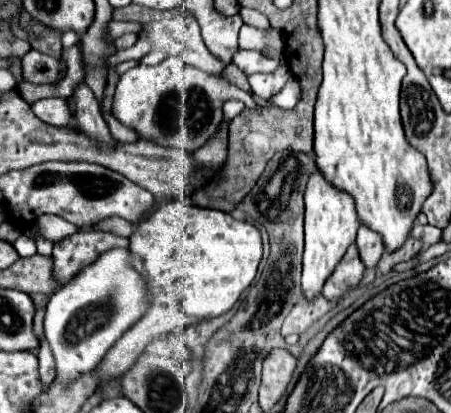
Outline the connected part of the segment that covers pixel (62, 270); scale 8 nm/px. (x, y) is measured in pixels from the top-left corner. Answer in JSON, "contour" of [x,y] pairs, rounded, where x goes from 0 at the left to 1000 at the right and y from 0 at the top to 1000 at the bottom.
{"contour":[[[171,557],[166,567],[126,586],[118,600],[118,630],[122,630],[122,668],[131,673],[131,692],[140,692],[140,683],[149,683],[149,673],[157,673],[157,663],[166,663],[166,654],[180,654],[193,634],[206,634],[228,605],[242,605],[242,596],[286,596],[286,581],[268,576],[251,562]]]}

